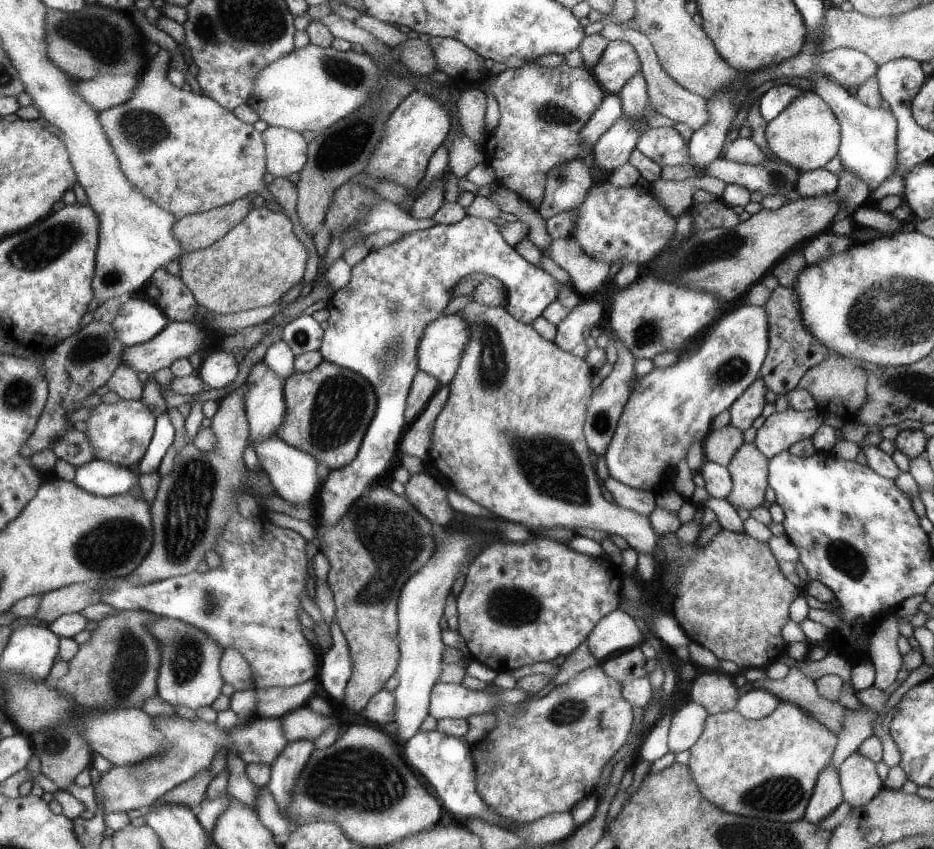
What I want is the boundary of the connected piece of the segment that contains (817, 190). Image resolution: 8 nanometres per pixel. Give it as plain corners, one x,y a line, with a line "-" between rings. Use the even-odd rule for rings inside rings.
826,168
801,173
797,181
797,192
802,198
824,196
836,192
840,187
841,177
828,172

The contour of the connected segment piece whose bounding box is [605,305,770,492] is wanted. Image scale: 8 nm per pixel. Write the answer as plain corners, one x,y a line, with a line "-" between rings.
740,306
732,312
726,312
726,316
722,316
714,328
710,328
706,338
702,338
690,350
679,353
676,364
667,368
654,368
650,374
639,376
634,384
634,394
622,412
613,442
605,454
609,476
630,488
652,492
656,490
656,486
660,486
662,470
666,468
666,476
670,476
670,470
686,458
692,442
702,443
710,433
712,420
722,410
733,407
742,392
747,391
750,384
760,377
769,351
769,340
769,310
764,306

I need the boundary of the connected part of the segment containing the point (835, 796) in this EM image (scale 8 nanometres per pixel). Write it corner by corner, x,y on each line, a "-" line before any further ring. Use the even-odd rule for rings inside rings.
830,763
818,779
804,819
812,824
820,825
822,820
833,814
843,802
844,794
839,772
836,772
836,768

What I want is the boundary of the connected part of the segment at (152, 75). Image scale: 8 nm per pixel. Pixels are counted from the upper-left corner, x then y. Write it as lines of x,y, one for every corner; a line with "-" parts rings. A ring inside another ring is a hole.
166,48
151,58
150,72
139,78
132,90
132,98
126,103
102,112
102,124
116,146
116,154
122,158
122,169
140,192
150,196
162,208
169,209
177,218
189,216
234,203
244,196
260,195
266,201
275,201
264,182
264,166
268,154
264,152
264,138
254,126
238,120
233,111
222,108
210,96
185,92
169,80
172,52

